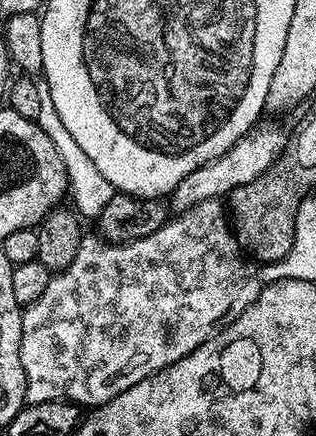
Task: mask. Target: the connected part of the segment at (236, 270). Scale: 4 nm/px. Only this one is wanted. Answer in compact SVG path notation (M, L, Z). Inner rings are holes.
M223 200L200 201L196 205L192 205L192 209L175 214L173 218L171 223L170 220L163 222L162 226L151 235L117 245L111 245L92 233L91 235L90 233L83 234L79 252L73 258L72 263L63 271L49 276L40 301L36 301L22 312L23 340L20 341L20 358L23 361L24 371L27 373L26 403L64 399L86 409L99 407L100 404L108 402L112 397L122 393L124 389L134 385L136 381L148 377L153 371L159 371L178 361L180 357L199 347L203 340L210 338L212 332L223 320L238 315L245 307L252 305L252 301L262 292L264 279L258 276L256 269L258 267L247 258L238 243Z

